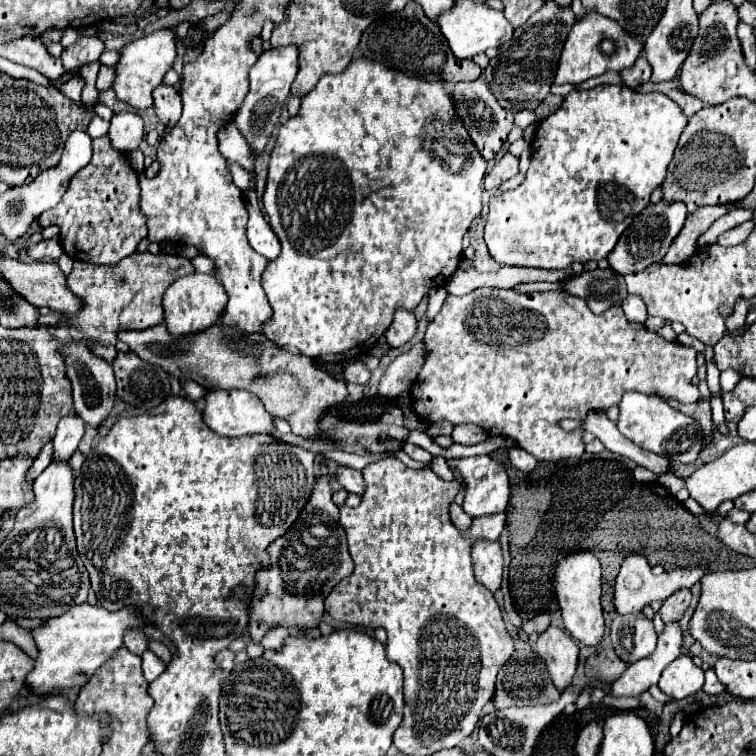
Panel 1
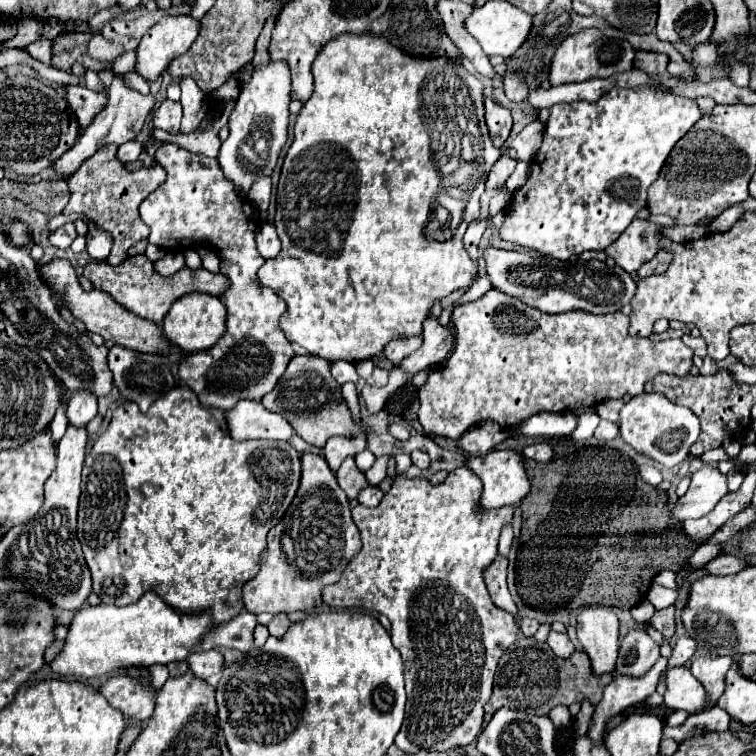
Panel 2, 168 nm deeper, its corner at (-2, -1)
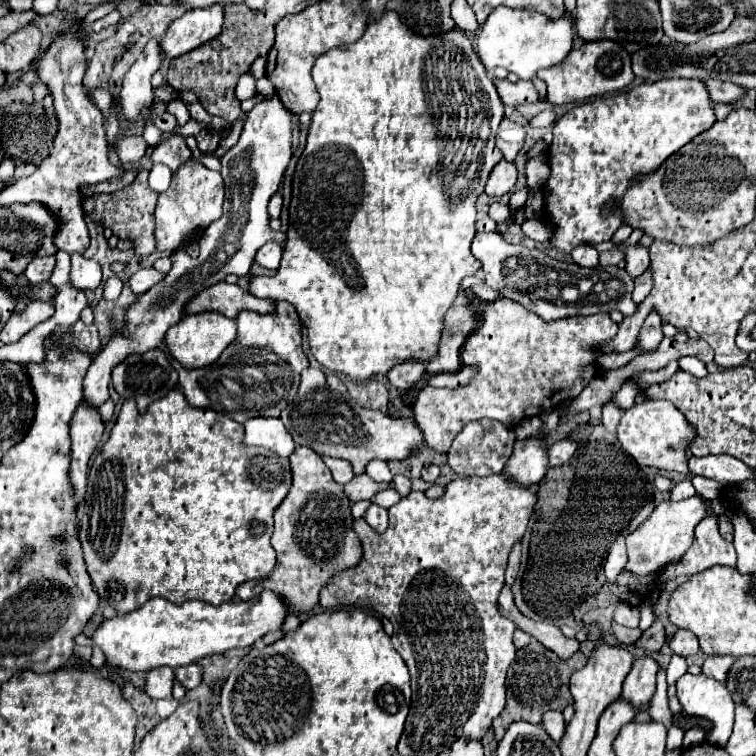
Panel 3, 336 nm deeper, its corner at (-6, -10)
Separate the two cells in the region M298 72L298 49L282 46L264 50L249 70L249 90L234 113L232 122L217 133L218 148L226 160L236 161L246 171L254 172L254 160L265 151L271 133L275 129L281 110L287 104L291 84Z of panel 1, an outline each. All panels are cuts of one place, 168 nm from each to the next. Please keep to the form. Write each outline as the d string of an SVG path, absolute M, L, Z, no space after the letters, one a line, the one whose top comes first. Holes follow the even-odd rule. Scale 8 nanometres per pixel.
M290 45L264 50L249 70L249 90L245 98L242 98L237 113L234 113L232 123L236 125L242 137L245 137L246 143L249 143L252 160L257 160L257 157L265 151L271 133L279 123L281 110L287 104L291 84L297 72L298 49Z
M232 122L225 124L217 136L219 151L226 160L236 161L246 171L254 172L254 160L250 158L249 143L246 143L245 137L238 132L236 125Z

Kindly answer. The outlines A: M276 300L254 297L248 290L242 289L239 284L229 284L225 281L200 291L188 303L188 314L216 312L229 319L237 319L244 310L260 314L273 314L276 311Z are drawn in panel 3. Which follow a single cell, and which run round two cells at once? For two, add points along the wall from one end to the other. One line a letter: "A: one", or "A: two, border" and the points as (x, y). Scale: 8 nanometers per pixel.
A: one

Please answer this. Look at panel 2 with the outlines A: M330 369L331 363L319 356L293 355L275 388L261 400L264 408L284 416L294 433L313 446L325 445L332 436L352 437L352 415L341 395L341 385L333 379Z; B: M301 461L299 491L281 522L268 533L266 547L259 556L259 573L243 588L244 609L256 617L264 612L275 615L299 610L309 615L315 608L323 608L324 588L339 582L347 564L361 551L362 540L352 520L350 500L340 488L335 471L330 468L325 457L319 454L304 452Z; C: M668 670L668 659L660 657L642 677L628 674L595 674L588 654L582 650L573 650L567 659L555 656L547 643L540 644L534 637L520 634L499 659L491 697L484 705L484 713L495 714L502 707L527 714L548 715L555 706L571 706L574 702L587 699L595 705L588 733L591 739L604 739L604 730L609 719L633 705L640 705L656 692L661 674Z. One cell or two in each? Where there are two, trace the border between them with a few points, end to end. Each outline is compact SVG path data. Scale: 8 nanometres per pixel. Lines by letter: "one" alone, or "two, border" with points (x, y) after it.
A: one
B: one
C: two, border (615, 673), (613, 679), (603, 689), (600, 700), (595, 705)

